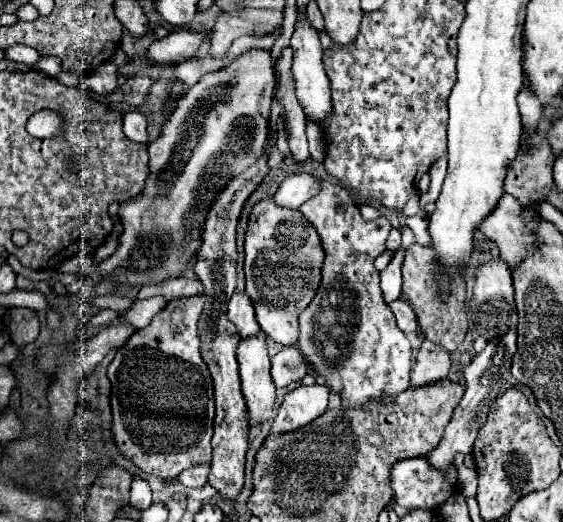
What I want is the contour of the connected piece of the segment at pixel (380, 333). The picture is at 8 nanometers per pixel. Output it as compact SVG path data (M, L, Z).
M319 180L319 192L311 200L307 200L307 204L301 204L299 212L315 226L321 238L321 248L325 252L319 290L315 292L311 304L299 316L299 352L313 366L313 370L325 378L327 388L333 394L341 396L347 408L361 408L369 400L397 396L399 392L409 388L411 344L395 324L395 316L387 306L379 286L379 272L373 264L375 258L385 250L391 222L387 218L379 218L373 222L363 220L359 208L351 200L349 190L339 184L331 184L329 180Z

